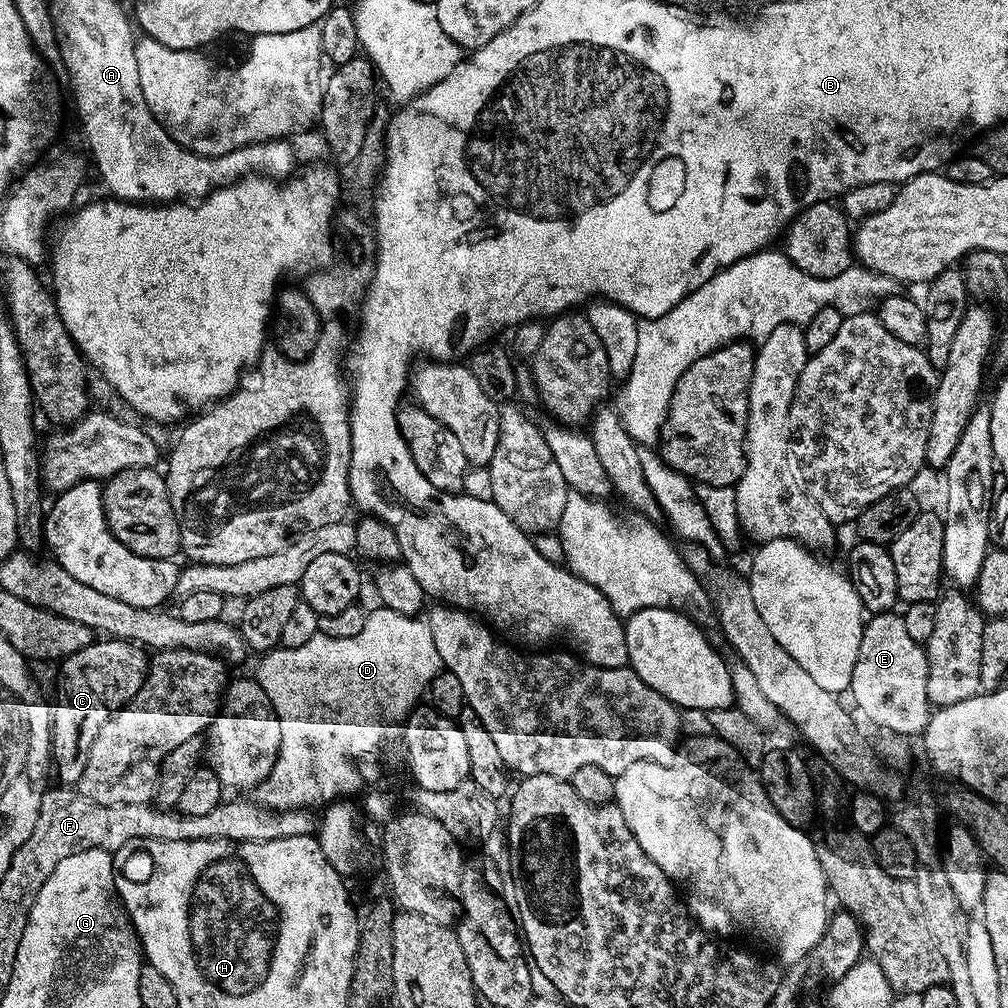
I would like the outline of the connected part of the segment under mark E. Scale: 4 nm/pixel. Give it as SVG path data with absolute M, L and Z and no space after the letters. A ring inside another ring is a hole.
M896 610L875 613L864 626L850 689L850 697L860 707L861 714L877 724L877 729L919 737L934 711L926 694L927 677L928 653L910 638L903 615Z

